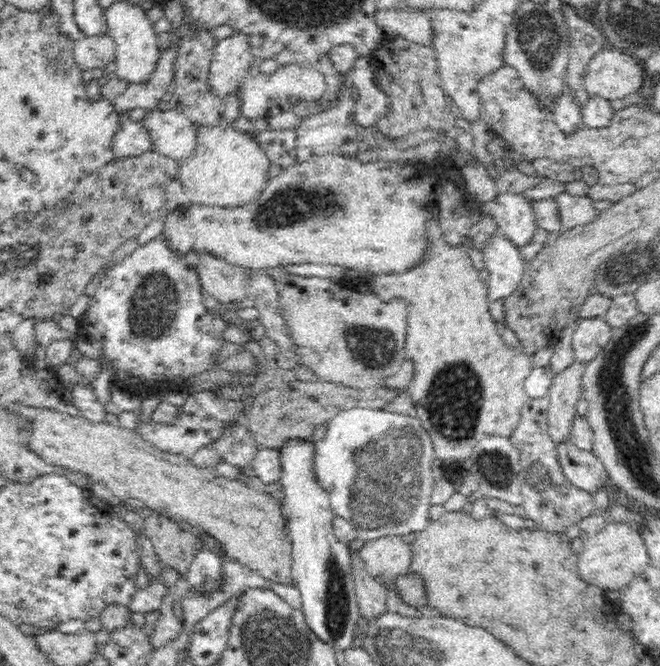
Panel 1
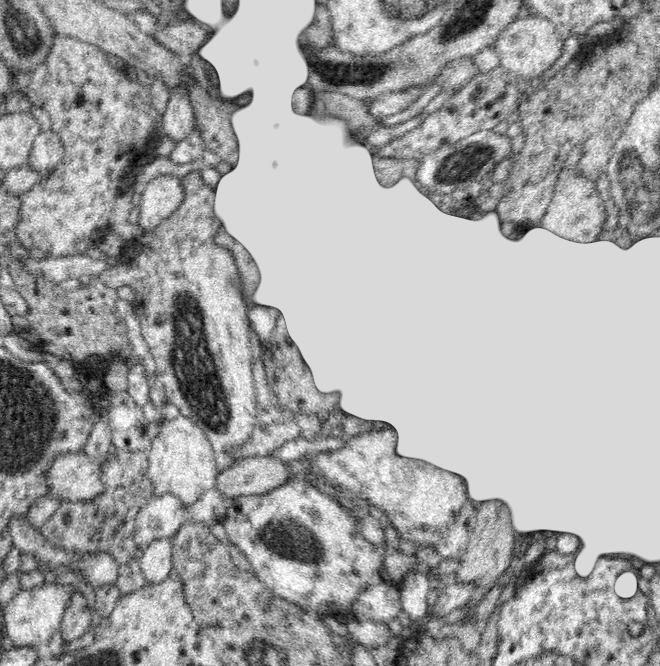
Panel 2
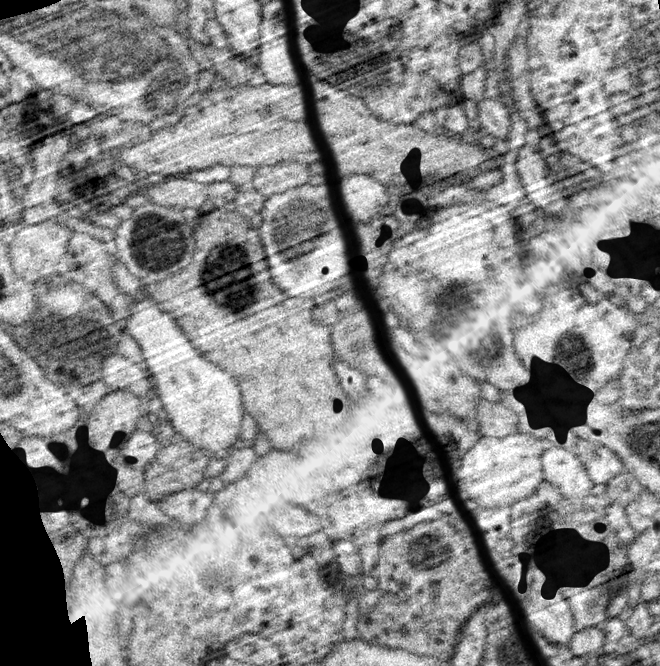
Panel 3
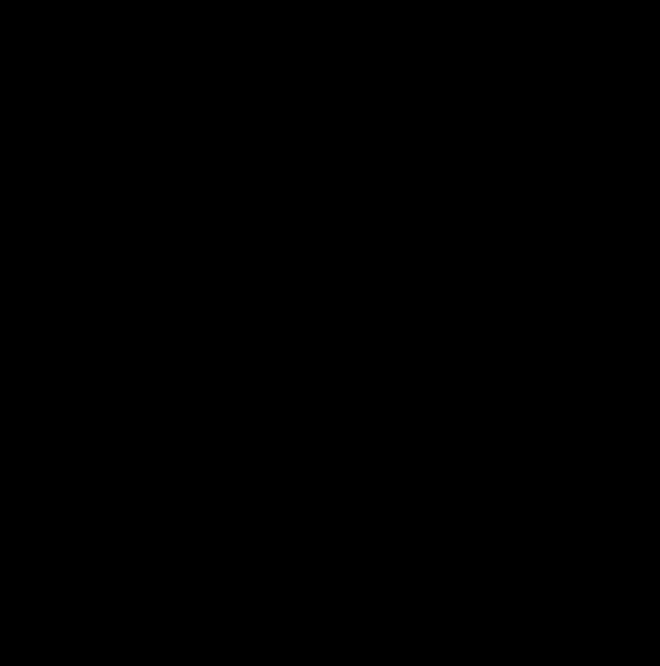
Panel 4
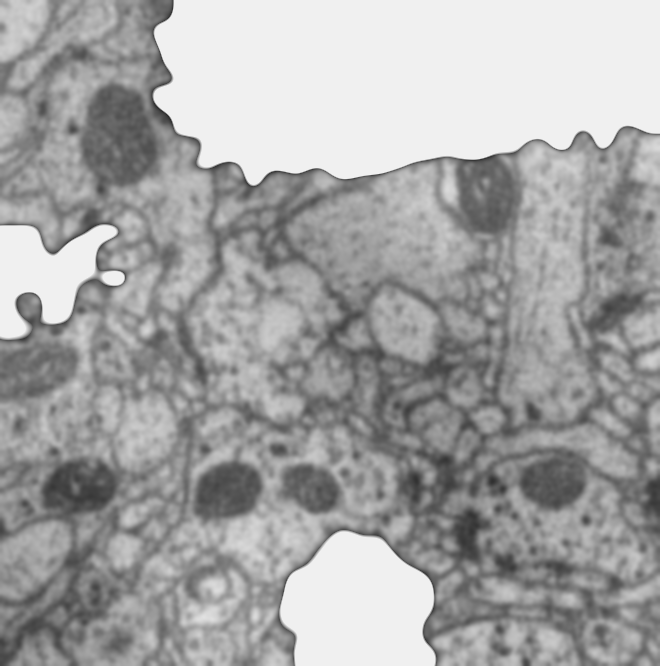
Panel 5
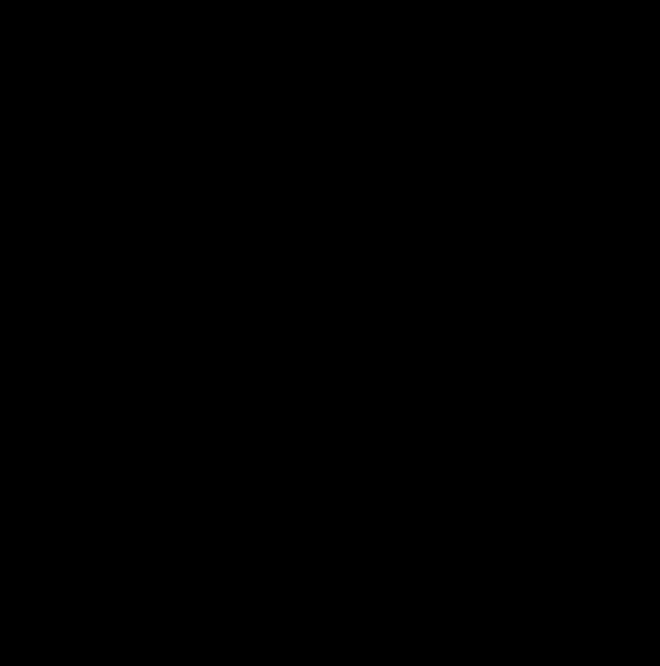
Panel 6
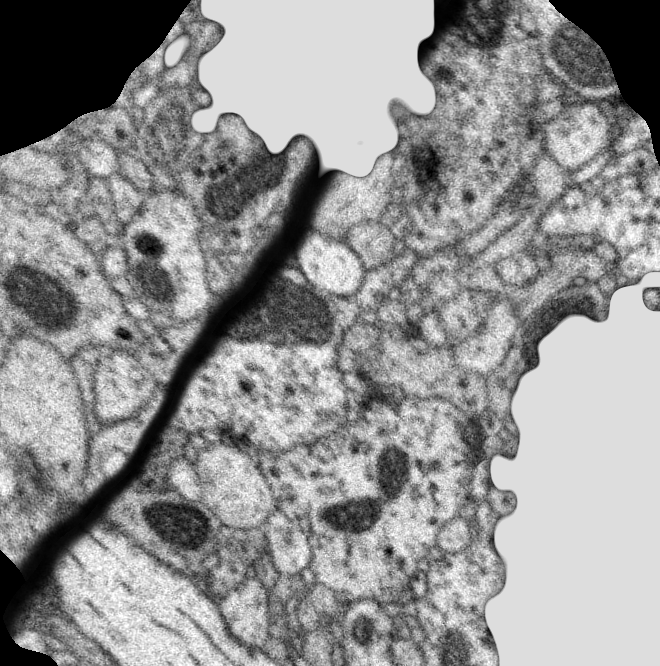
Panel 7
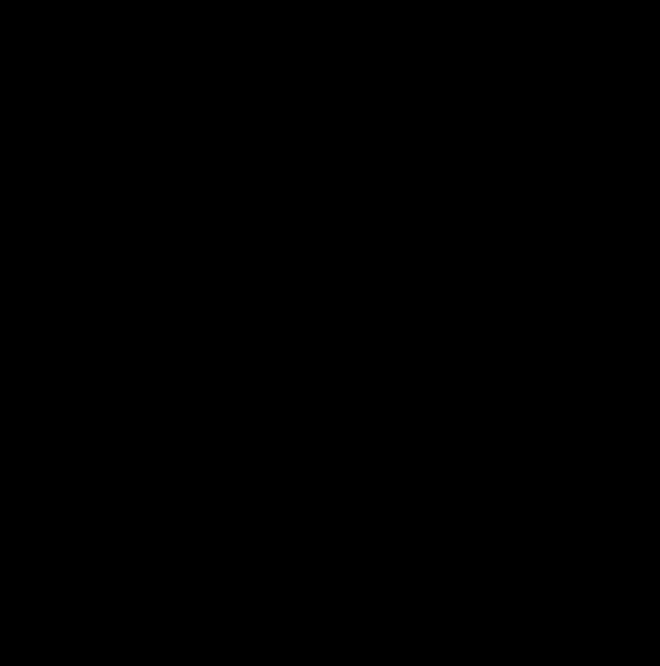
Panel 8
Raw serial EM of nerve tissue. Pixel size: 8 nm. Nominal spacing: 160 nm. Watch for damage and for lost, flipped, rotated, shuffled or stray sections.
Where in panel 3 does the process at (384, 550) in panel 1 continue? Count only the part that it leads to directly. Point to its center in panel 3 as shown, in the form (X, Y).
(271, 180)

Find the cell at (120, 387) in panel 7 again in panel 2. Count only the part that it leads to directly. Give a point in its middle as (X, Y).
(162, 196)

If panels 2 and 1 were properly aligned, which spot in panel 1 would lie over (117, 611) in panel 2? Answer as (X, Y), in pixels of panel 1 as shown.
(112, 98)

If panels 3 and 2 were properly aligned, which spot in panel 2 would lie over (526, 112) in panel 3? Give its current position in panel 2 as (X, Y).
(539, 562)

